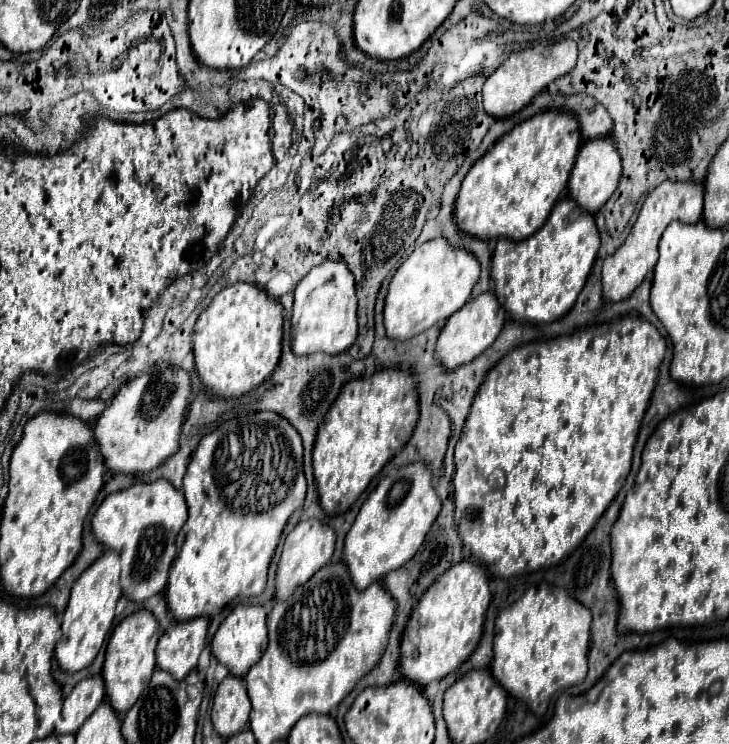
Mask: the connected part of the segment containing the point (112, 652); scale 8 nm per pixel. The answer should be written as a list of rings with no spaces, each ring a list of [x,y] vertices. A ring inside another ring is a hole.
[[[142,609],[126,619],[122,619],[116,629],[112,631],[112,637],[106,647],[106,661],[102,667],[102,679],[106,687],[106,701],[116,713],[126,713],[142,695],[142,691],[148,687],[150,677],[156,669],[156,657],[154,649],[160,639],[160,627],[156,617]]]

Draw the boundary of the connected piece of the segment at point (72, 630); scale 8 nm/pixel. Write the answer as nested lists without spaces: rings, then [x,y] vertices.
[[[104,551],[72,585],[70,599],[62,615],[62,639],[56,645],[56,661],[62,671],[76,673],[92,665],[114,621],[116,603],[122,595],[120,585],[120,559],[112,551]]]

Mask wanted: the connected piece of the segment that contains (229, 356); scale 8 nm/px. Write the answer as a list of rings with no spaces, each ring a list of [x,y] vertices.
[[[250,283],[222,289],[194,325],[194,363],[206,391],[218,399],[234,399],[258,387],[280,359],[282,305]]]

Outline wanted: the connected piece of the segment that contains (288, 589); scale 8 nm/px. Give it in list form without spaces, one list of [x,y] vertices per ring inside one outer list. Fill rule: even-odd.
[[[308,519],[308,521],[300,521],[286,537],[284,547],[282,547],[282,555],[280,555],[280,563],[278,563],[278,571],[276,571],[276,599],[284,601],[290,595],[294,595],[294,591],[304,585],[318,569],[322,569],[332,553],[334,553],[334,543],[336,543],[336,533],[332,527],[324,525],[318,519]]]

